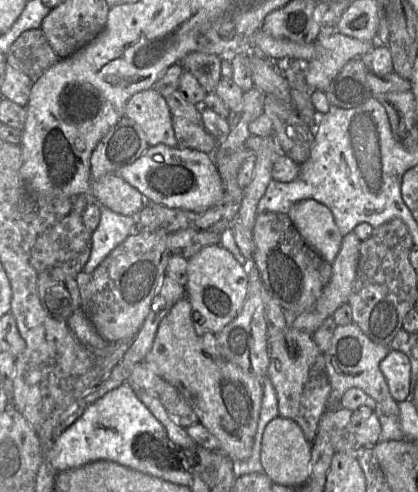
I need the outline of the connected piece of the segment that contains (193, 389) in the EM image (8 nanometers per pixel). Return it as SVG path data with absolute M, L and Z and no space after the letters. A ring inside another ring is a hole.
M186 296L174 304L160 321L152 348L143 362L150 365L161 378L176 387L184 396L195 413L197 422L217 440L218 451L232 461L246 460L250 456L262 403L261 381L244 373L222 355L216 335L196 335L191 321L191 304Z

